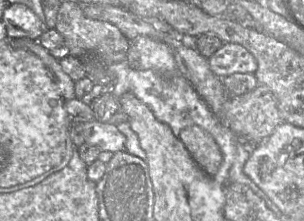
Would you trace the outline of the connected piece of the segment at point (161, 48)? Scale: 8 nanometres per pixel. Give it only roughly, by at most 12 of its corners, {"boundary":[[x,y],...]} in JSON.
{"boundary":[[145,36],[129,40],[140,70],[174,73],[171,48]]}

